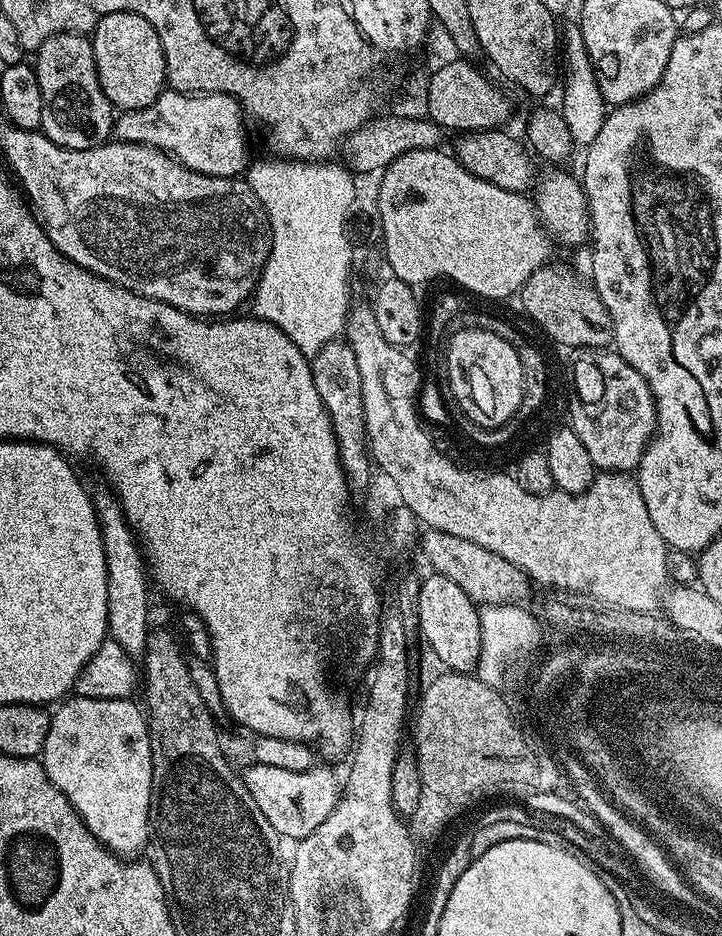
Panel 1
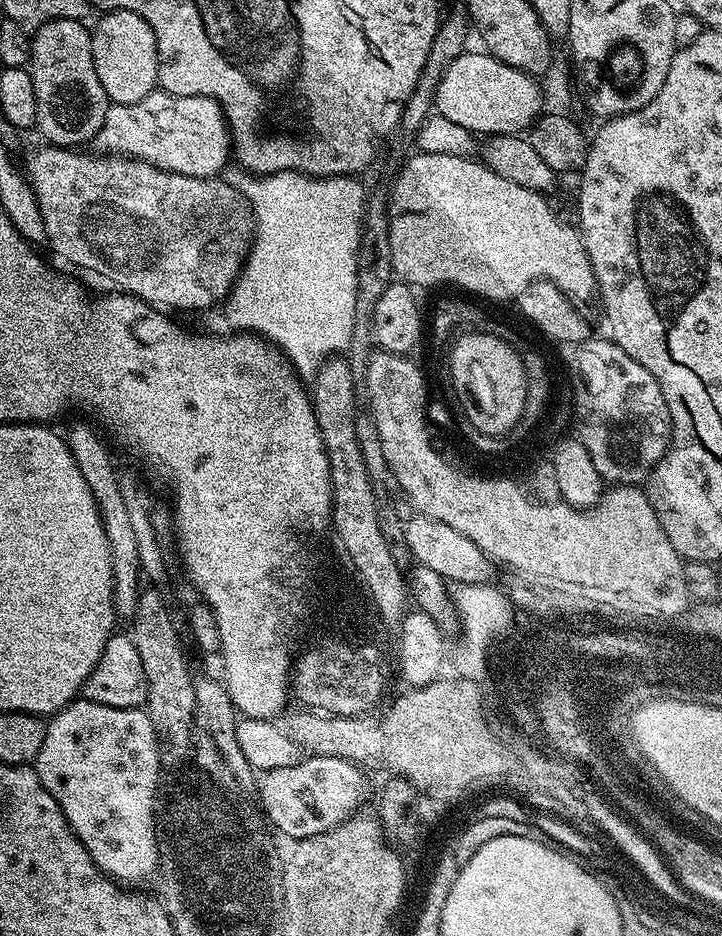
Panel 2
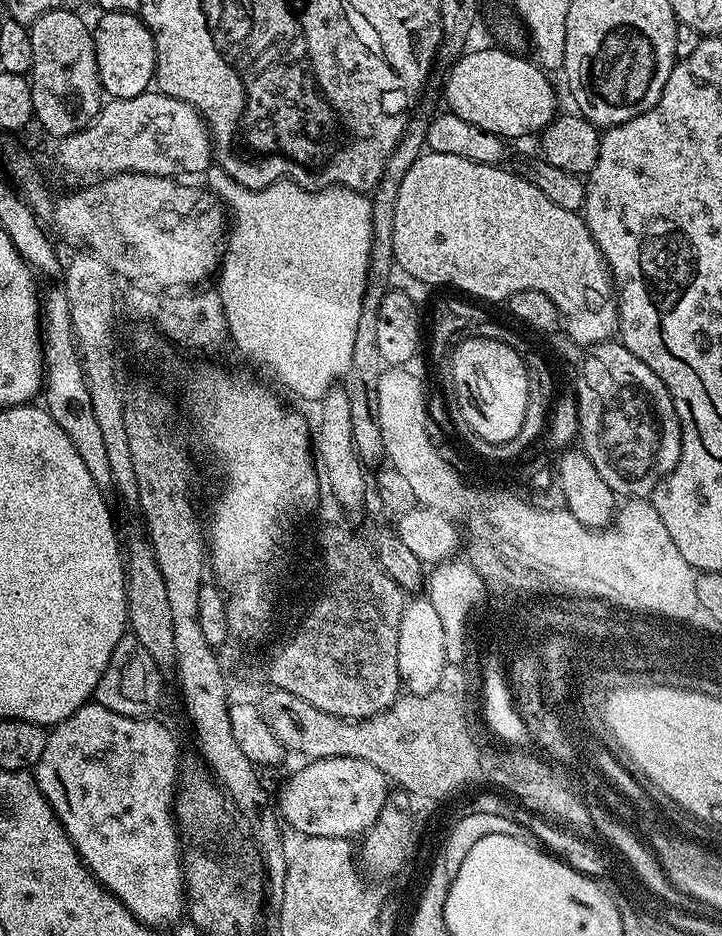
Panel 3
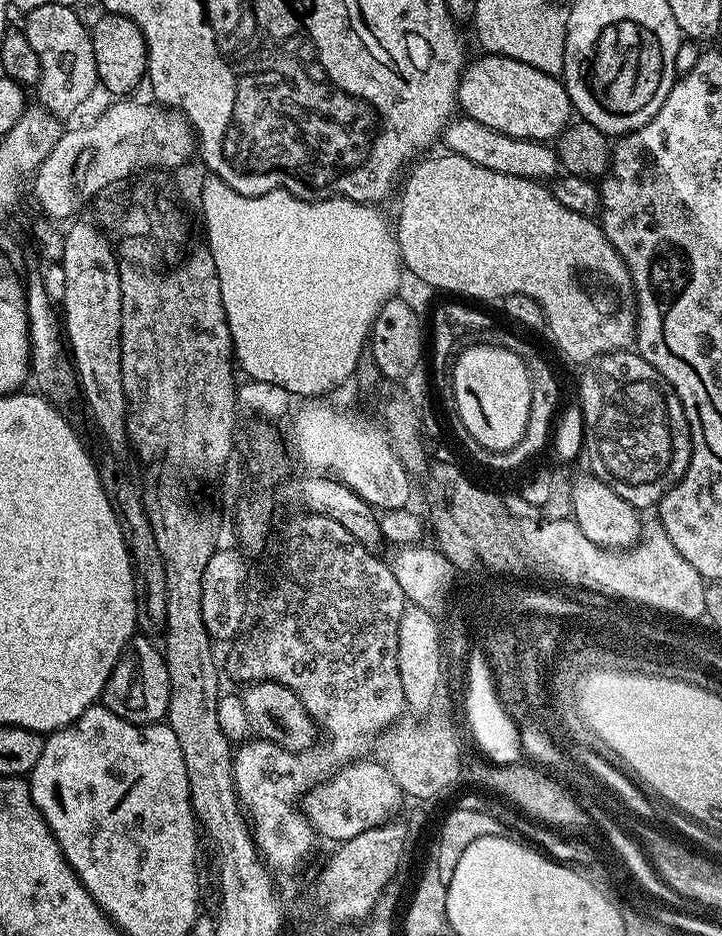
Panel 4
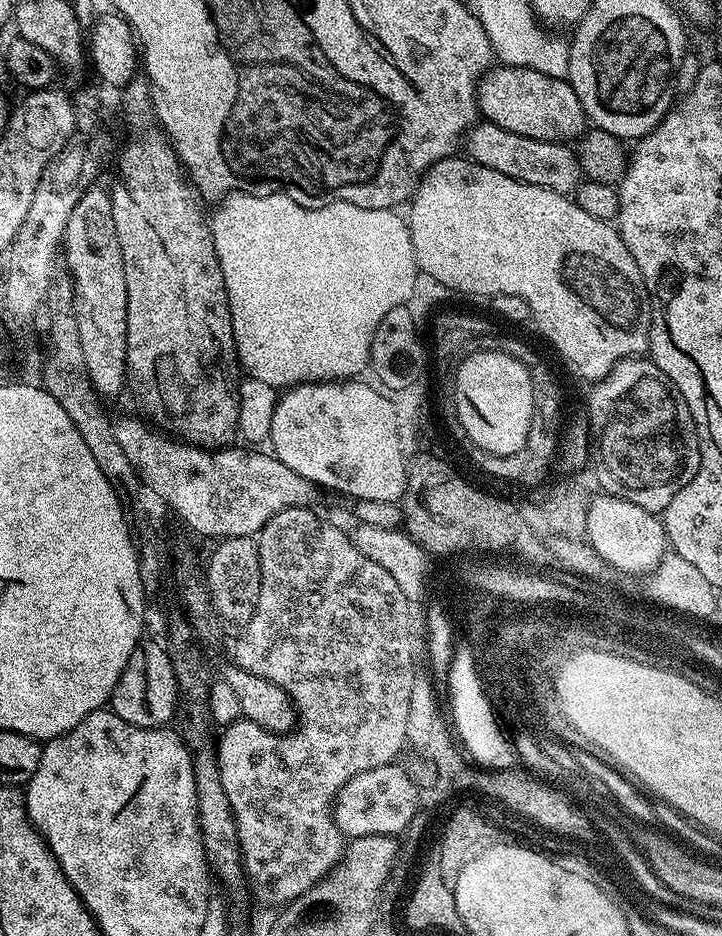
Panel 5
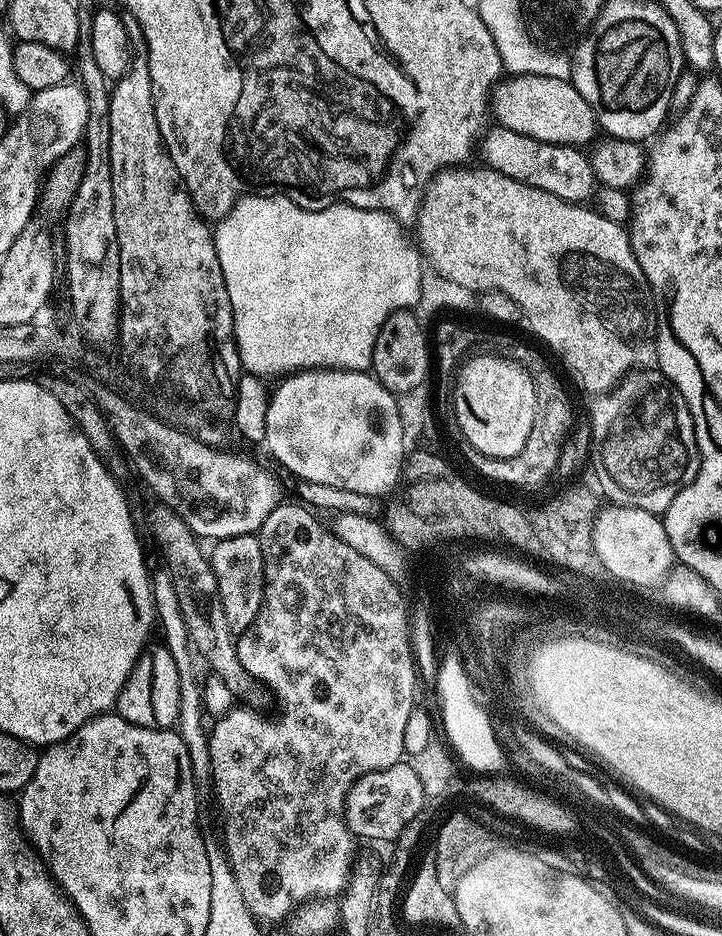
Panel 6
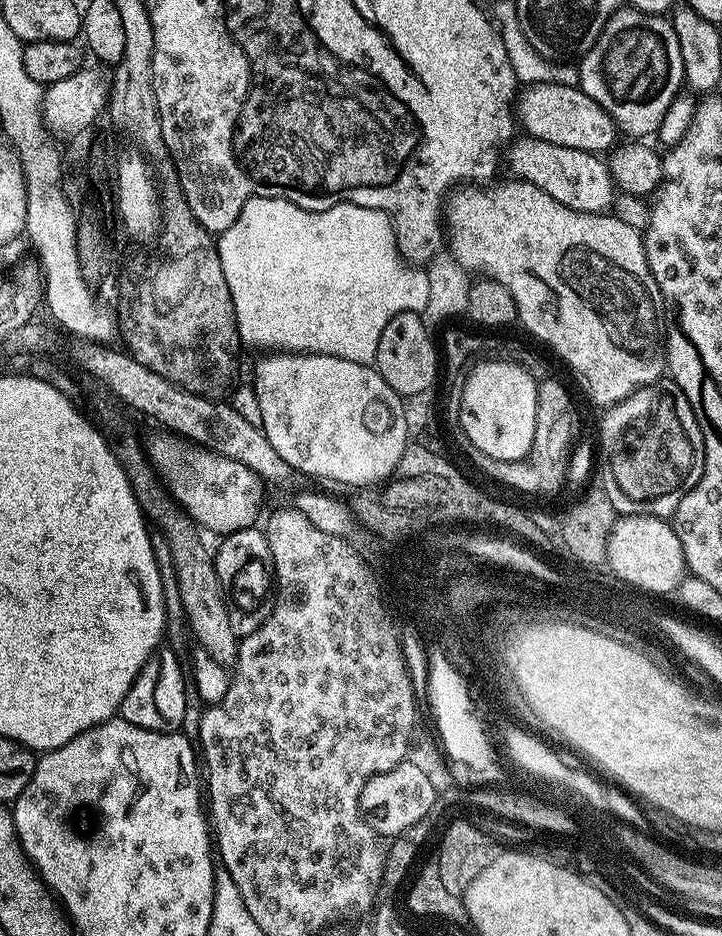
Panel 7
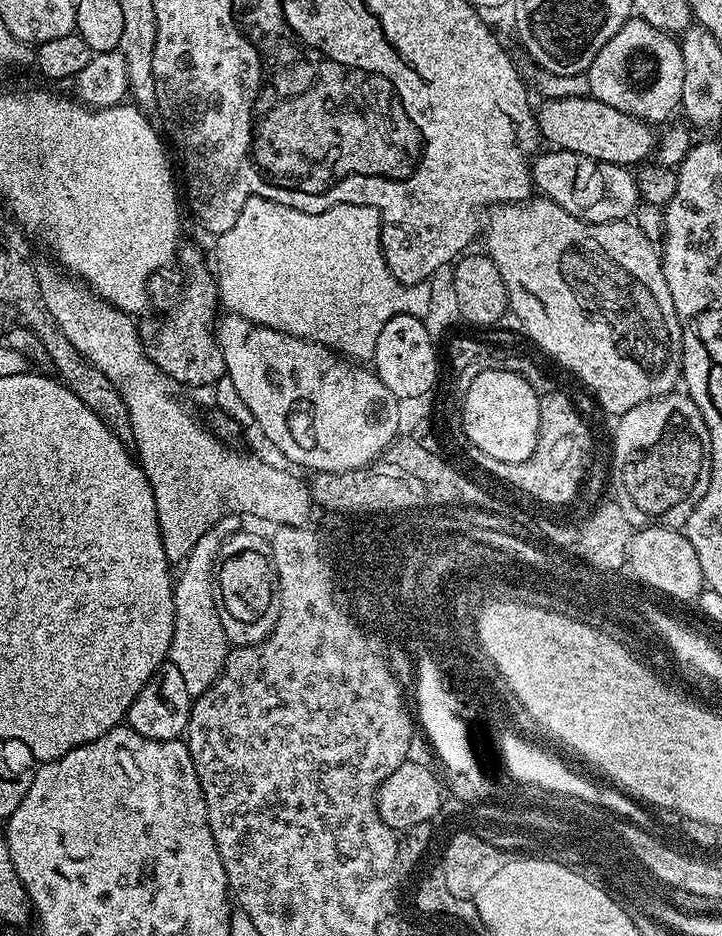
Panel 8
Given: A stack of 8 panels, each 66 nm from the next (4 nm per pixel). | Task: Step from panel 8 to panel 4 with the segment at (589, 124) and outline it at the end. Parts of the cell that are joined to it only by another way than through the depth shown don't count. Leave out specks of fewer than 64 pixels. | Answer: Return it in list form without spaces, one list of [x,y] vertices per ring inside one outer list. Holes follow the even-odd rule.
[[[489,54],[481,57],[473,64],[471,61],[460,75],[457,99],[463,115],[507,136],[541,142],[555,141],[573,123],[574,109],[564,89],[563,79],[514,58]]]

